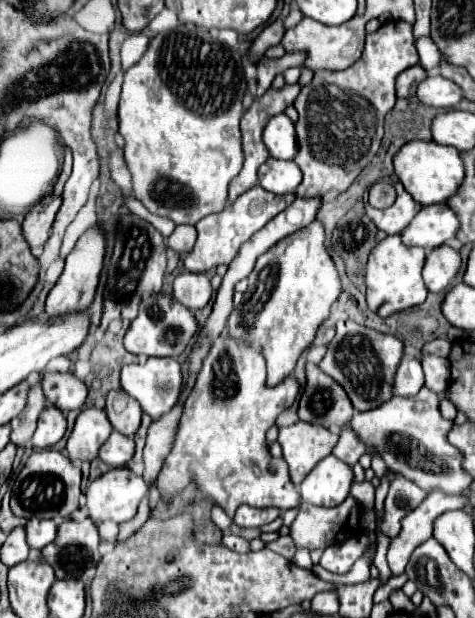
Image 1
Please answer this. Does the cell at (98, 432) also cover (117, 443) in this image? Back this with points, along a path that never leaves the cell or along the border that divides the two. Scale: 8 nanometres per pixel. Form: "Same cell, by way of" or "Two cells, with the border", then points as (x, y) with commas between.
Two cells, with the border (98, 460), (100, 448), (106, 443), (106, 440), (108, 440), (110, 434), (112, 434), (113, 431)

